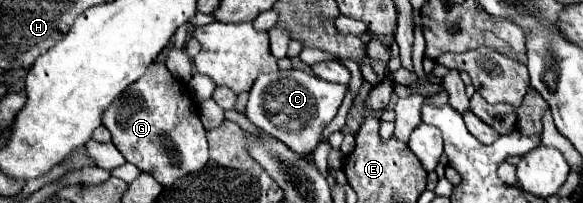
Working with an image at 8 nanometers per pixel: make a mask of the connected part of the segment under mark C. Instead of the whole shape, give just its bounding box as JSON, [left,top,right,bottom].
[245,71,347,155]

